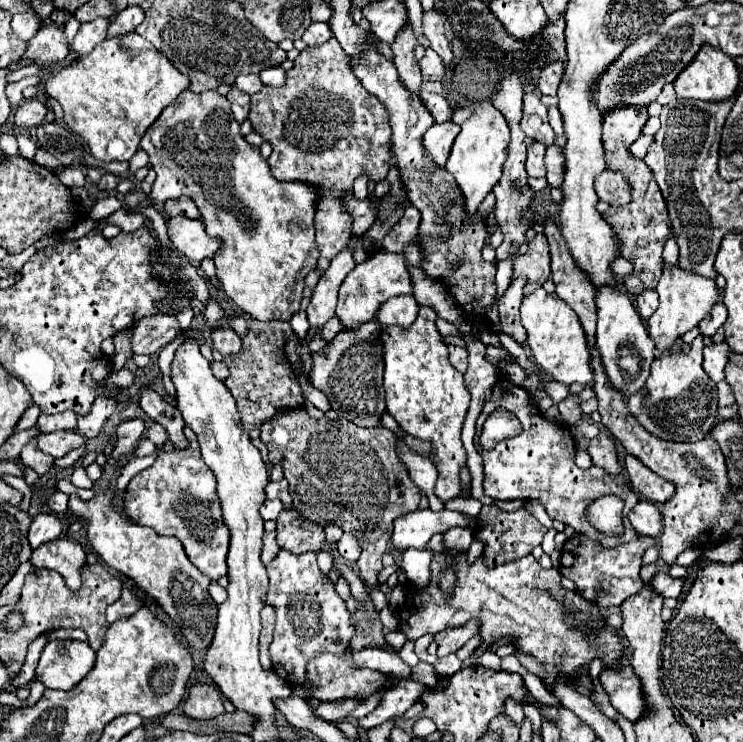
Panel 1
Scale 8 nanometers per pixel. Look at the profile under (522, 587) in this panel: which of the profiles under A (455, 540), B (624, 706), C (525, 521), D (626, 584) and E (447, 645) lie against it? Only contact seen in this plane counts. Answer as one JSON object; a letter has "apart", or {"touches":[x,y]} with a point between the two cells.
{"A":{"touches":[446,548]},"B":{"touches":[614,670]},"C":{"touches":[505,562]},"D":{"touches":[588,599]},"E":{"touches":[462,626]}}

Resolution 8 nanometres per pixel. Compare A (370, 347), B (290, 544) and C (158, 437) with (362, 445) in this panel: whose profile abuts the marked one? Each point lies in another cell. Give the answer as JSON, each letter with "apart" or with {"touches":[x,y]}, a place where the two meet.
{"A":{"touches":[359,425]},"B":{"touches":[308,518]},"C":"apart"}

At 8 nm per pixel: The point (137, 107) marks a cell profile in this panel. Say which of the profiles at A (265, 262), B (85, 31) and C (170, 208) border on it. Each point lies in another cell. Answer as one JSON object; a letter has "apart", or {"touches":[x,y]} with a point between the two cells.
{"A":{"touches":[159,116]},"B":{"touches":[93,48]},"C":"apart"}

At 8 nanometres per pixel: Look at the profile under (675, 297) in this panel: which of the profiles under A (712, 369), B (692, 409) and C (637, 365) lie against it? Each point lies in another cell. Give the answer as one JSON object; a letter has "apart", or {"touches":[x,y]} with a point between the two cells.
{"A":"apart","B":{"touches":[664,355]},"C":{"touches":[651,339]}}

